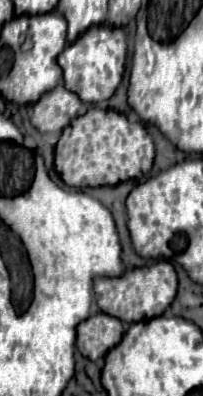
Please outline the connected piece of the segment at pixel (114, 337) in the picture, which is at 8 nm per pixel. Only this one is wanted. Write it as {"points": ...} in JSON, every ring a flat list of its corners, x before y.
{"points":[[99,313,77,327,77,349,91,361,103,357,111,347,119,343,123,335,123,325,119,319]]}

